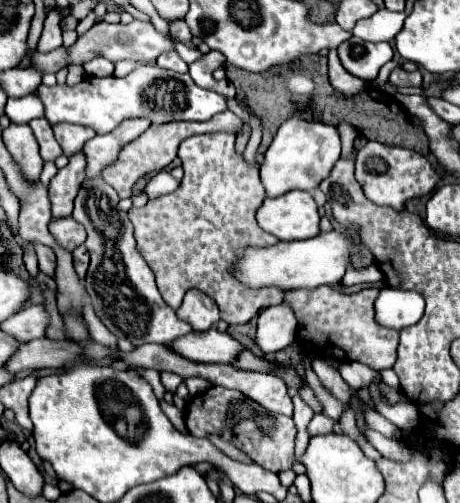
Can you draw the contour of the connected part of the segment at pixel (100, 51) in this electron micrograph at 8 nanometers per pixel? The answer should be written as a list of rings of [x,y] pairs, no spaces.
[[[132,20],[130,24],[108,24],[108,22],[96,22],[88,32],[84,32],[82,36],[78,36],[76,44],[72,46],[60,46],[48,54],[40,54],[36,52],[32,58],[32,66],[36,66],[38,70],[46,72],[58,72],[60,68],[68,66],[68,64],[84,64],[96,56],[104,56],[110,62],[118,62],[118,60],[130,60],[132,62],[156,62],[156,58],[162,52],[170,52],[174,50],[172,40],[168,40],[164,34],[160,34],[152,22],[144,22],[144,20]]]

